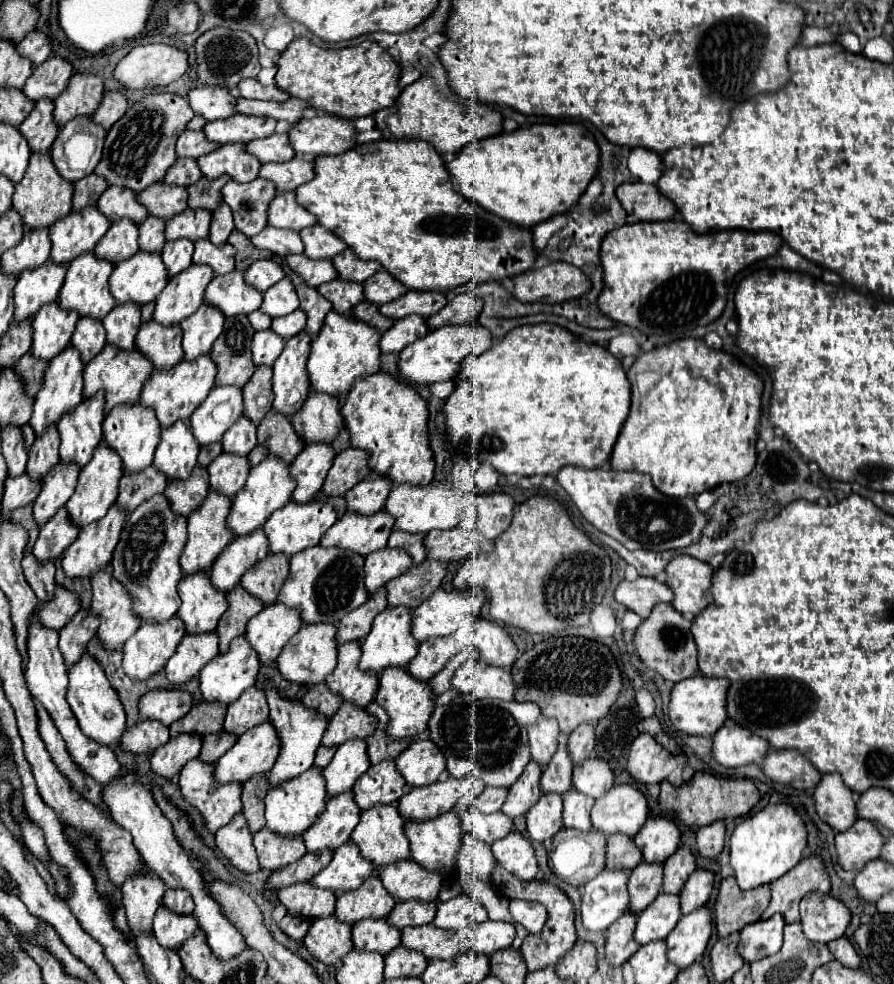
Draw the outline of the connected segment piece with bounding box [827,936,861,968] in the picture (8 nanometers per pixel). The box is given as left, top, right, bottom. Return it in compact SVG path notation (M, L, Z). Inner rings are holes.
M841 936L841 938L835 938L835 942L829 942L827 944L829 950L835 954L835 958L843 964L843 966L849 966L849 968L859 968L861 960L851 944L851 940L847 936Z

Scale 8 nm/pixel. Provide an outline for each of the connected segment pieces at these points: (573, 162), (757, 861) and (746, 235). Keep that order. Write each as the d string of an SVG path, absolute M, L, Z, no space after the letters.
M557 122L557 124L533 124L529 128L519 128L513 132L497 134L491 138L475 140L459 152L459 156L447 164L456 191L477 204L481 204L491 214L497 214L503 220L509 220L521 228L533 228L535 224L569 212L587 190L589 182L599 168L599 146L589 130L577 122Z
M785 802L769 804L755 816L741 822L731 836L731 868L735 870L737 884L743 890L751 890L761 884L771 884L803 858L805 848L807 828L795 808Z
M679 218L661 222L635 222L625 224L605 236L601 246L605 290L599 296L599 308L605 316L619 324L637 328L643 334L675 334L695 330L699 324L707 326L723 314L729 294L729 282L743 268L757 260L773 256L781 246L781 236L775 232L749 232L749 230L721 230L697 234Z

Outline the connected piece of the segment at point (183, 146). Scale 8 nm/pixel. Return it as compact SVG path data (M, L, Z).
M185 130L177 140L177 156L181 158L199 158L215 148L215 142L207 142L207 136L201 130Z

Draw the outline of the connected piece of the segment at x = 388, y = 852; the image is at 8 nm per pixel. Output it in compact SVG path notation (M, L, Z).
M371 806L371 810L361 812L361 820L351 832L351 840L361 848L361 854L375 862L375 866L393 864L397 860L409 858L409 840L403 834L403 818L397 812L397 806Z

